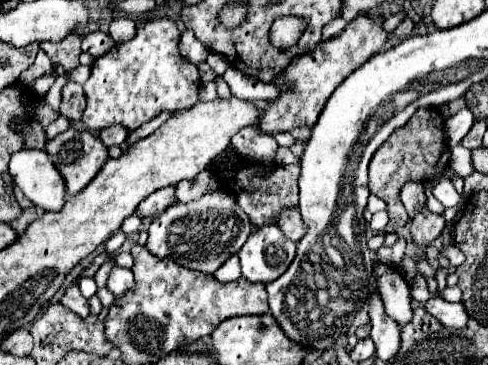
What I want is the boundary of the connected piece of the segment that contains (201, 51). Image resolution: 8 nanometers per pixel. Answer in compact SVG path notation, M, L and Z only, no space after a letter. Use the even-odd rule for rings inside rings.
M183 30L181 32L181 40L179 40L179 48L181 48L181 56L185 56L185 60L189 60L191 64L201 64L203 60L207 60L207 48L193 36L191 30Z

